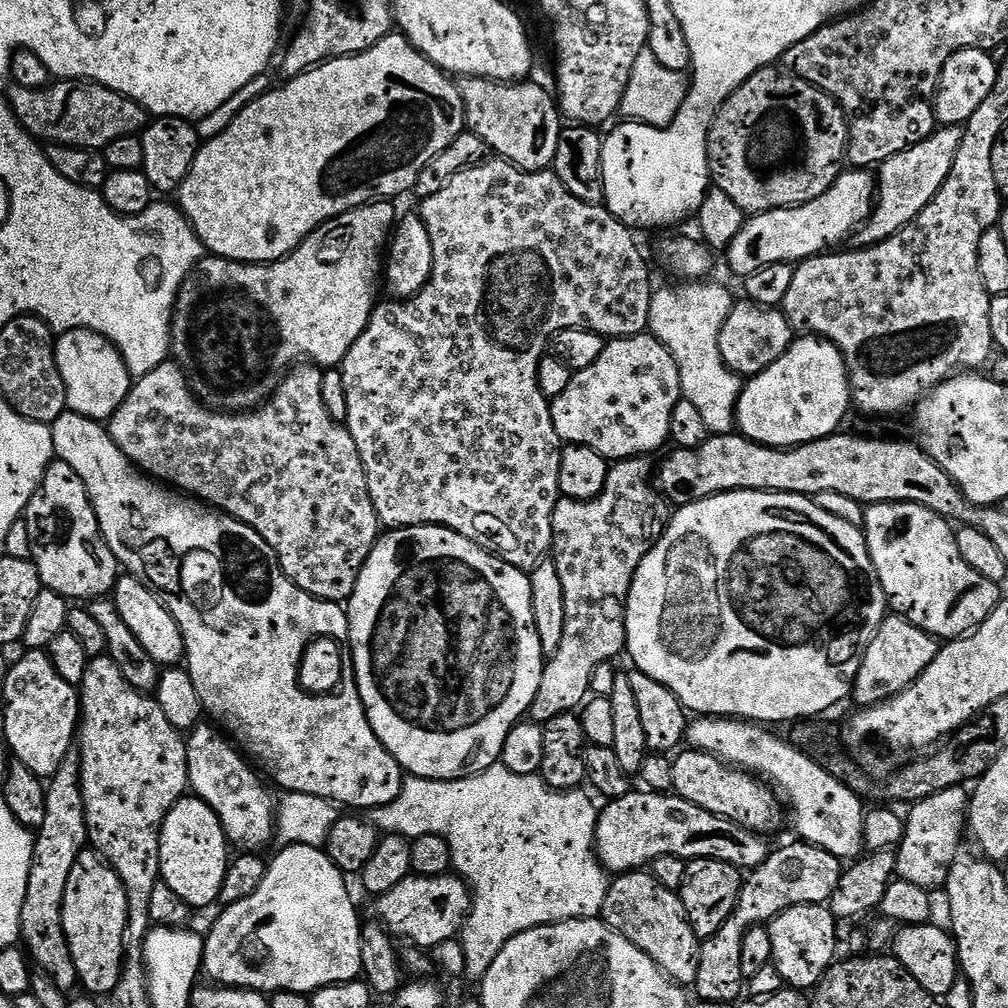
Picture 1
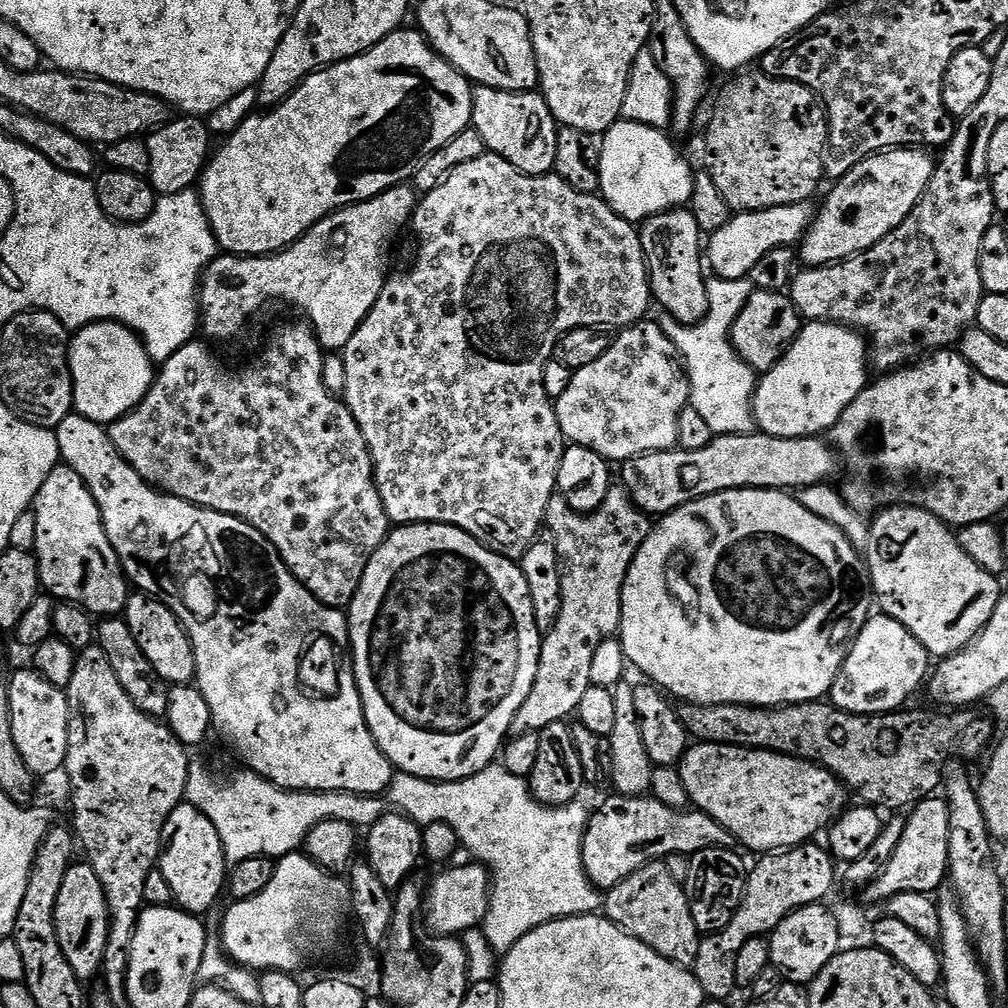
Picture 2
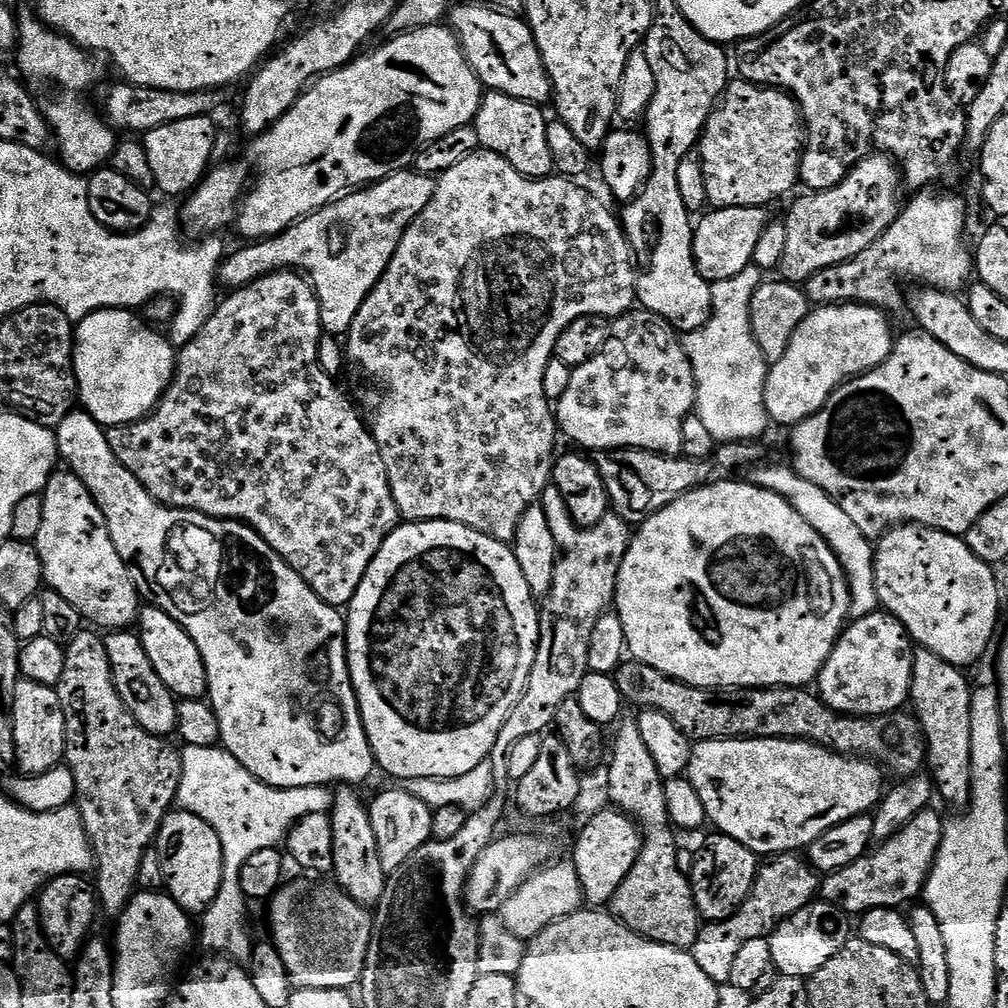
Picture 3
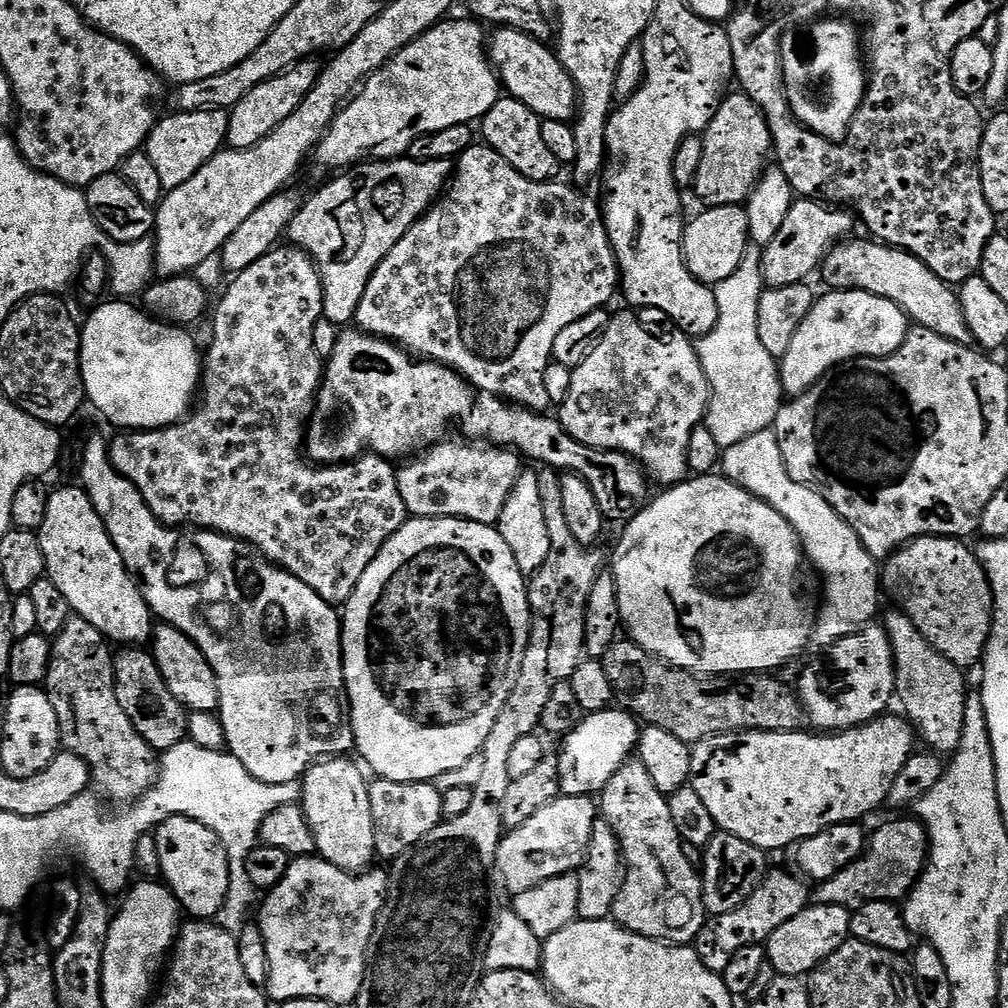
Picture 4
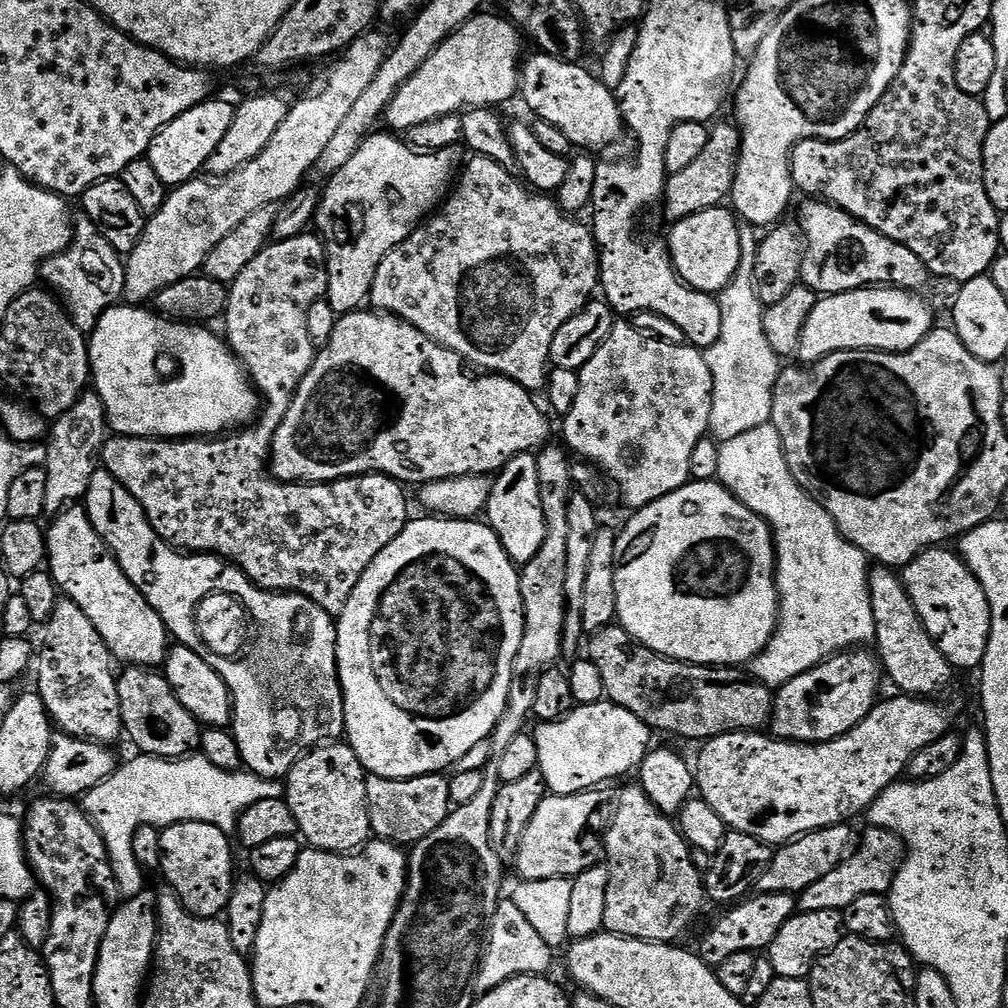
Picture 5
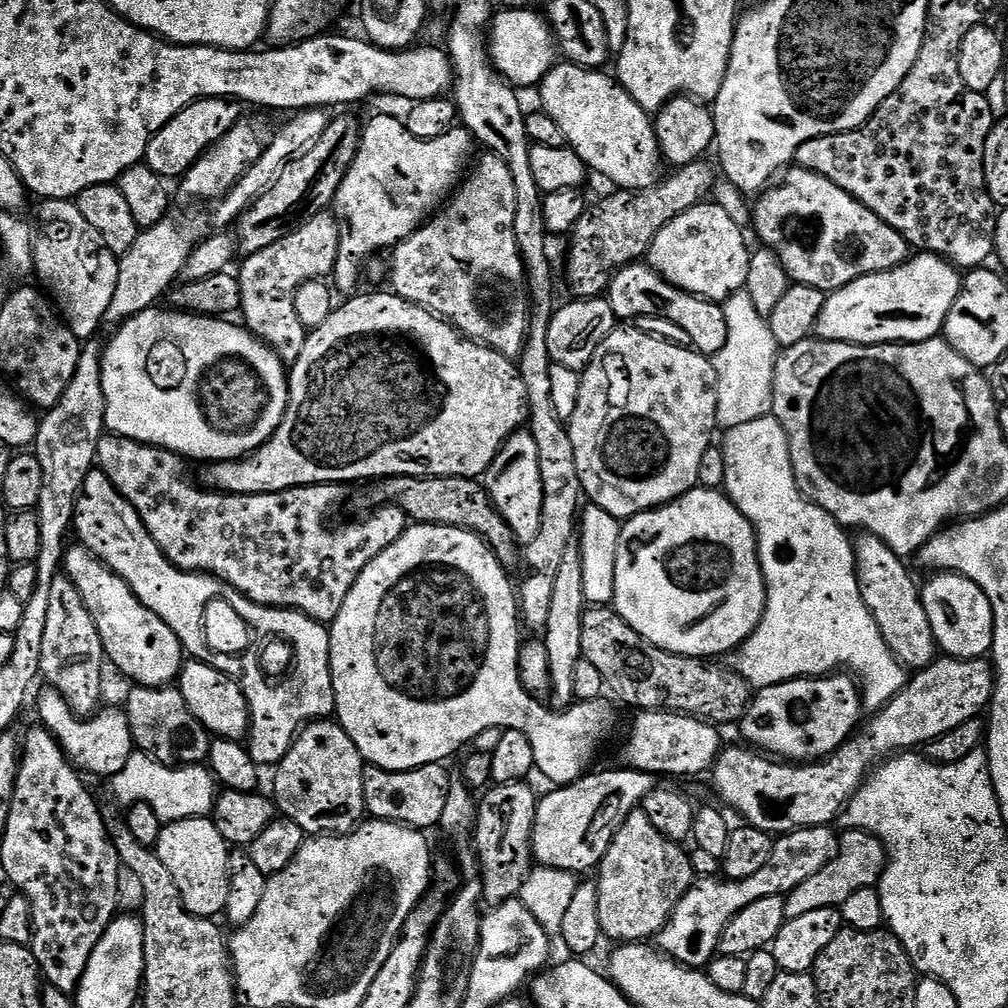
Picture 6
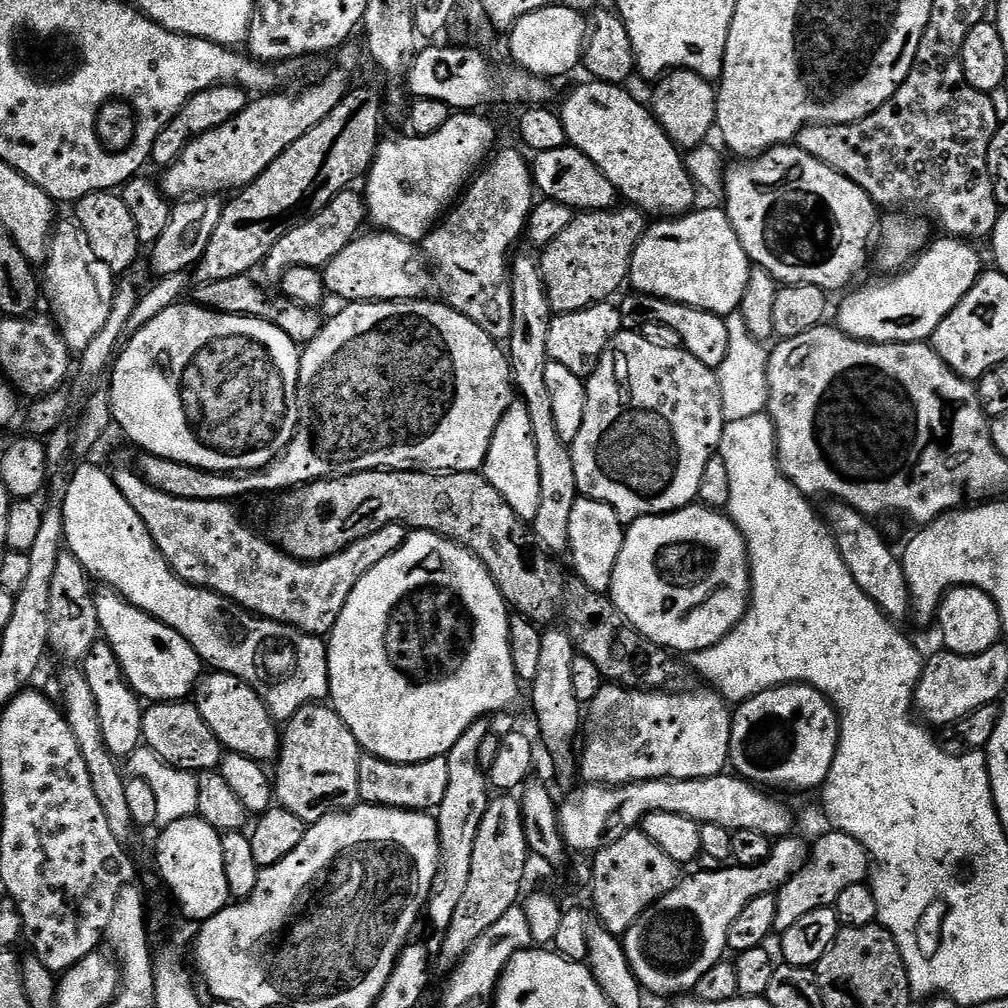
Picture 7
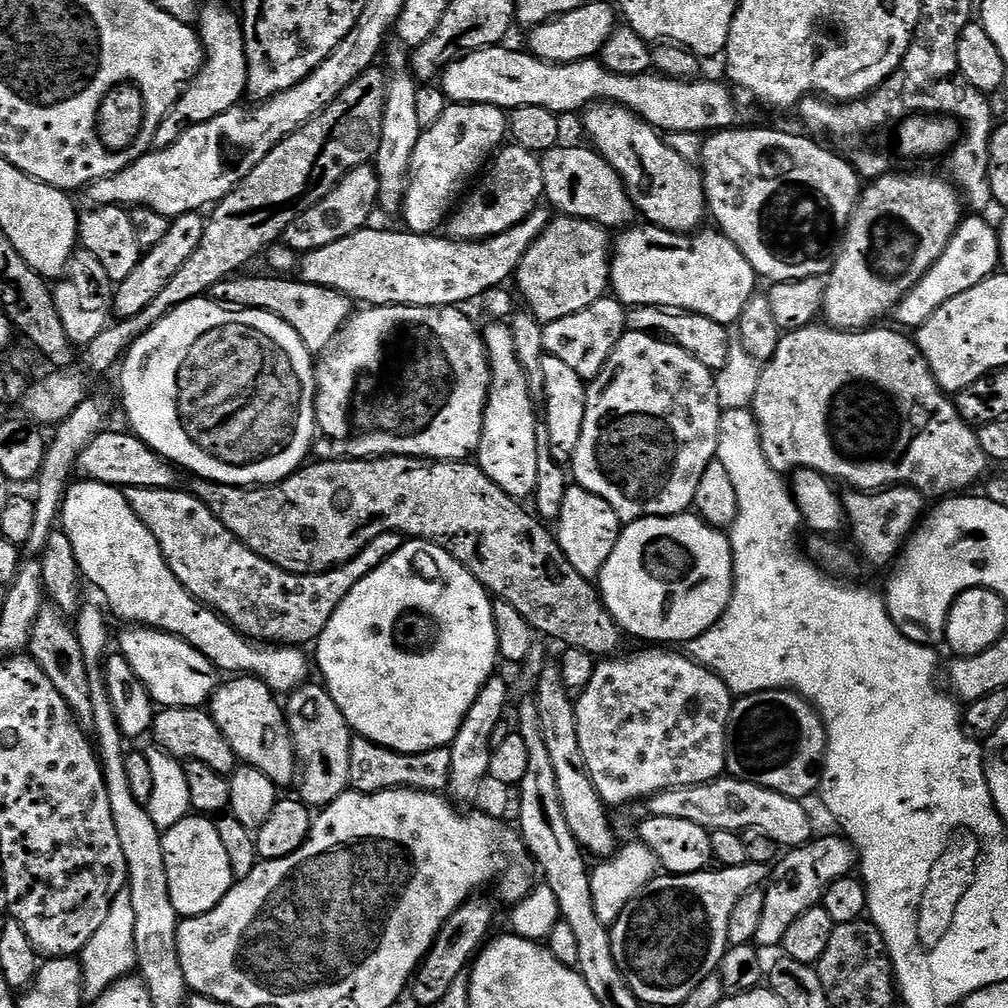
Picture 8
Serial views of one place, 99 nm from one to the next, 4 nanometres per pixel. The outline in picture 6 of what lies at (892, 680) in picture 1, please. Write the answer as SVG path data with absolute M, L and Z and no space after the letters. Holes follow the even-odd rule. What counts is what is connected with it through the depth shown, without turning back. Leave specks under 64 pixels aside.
M829 674L802 680L784 680L781 684L761 688L753 695L738 729L744 735L743 743L757 753L767 754L780 762L815 762L831 756L848 741L861 723L860 712L862 693L851 675Z

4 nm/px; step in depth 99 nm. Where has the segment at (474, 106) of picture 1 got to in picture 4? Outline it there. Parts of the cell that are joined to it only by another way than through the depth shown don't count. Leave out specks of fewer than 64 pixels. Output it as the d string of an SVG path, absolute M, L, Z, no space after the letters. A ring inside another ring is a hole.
M505 95L498 101L492 109L484 115L482 127L484 127L483 143L494 149L518 174L530 178L534 182L543 184L555 181L559 172L562 172L562 166L554 154L546 147L546 142L542 139L541 118L534 114L522 102L518 102L513 96Z

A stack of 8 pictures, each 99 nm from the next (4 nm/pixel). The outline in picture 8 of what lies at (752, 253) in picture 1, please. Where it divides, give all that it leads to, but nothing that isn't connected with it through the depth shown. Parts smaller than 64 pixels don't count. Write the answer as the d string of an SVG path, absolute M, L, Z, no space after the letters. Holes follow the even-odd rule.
M632 226L621 231L614 240L610 288L615 299L625 306L667 308L691 312L725 326L735 325L742 310L757 291L758 277L748 259L738 250L738 246L734 246L734 242L730 242L728 236L719 230L701 231L699 234L691 236L655 226L636 227Z

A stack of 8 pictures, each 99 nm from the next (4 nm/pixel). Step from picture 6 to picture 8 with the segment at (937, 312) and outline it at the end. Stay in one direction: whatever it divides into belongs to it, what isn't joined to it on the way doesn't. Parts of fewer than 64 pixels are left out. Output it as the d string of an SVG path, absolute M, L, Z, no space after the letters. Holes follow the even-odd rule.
M968 215L961 219L959 226L956 227L956 233L950 238L946 250L942 250L938 262L934 262L934 266L930 266L926 275L896 305L894 317L896 316L897 322L895 321L895 323L901 329L920 328L926 322L926 318L930 318L930 314L934 314L934 310L938 310L938 306L950 302L950 298L954 298L974 286L978 286L986 277L993 275L1001 267L1000 237L997 229L991 228L980 217L983 215Z

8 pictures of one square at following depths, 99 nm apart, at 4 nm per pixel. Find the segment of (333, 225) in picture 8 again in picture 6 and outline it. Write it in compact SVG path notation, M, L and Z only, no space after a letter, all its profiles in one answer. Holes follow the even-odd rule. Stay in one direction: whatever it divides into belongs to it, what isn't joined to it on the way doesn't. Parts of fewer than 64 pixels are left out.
M322 211L274 246L266 246L266 250L247 257L238 271L243 323L249 332L271 346L285 365L295 364L308 337L294 310L296 292L306 282L324 280L335 273L341 231L341 221L331 211Z

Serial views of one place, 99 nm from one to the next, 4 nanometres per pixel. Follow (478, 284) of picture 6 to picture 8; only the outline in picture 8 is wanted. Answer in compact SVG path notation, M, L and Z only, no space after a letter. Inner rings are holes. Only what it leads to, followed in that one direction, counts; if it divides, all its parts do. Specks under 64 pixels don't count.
M501 147L483 176L484 181L463 197L462 203L446 221L447 235L453 240L487 240L489 236L502 234L526 219L544 196L540 156L525 148Z

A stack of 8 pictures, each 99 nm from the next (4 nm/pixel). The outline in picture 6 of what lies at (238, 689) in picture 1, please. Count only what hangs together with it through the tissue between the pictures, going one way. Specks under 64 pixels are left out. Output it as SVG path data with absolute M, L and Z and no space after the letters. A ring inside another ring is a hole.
M94 470L86 478L86 482L80 491L80 497L76 503L76 519L74 521L74 532L79 543L83 544L89 552L94 553L107 568L117 572L122 579L130 586L130 590L134 590L134 594L140 599L145 606L154 614L158 614L158 618L162 618L162 622L166 622L166 626L170 626L170 630L176 632L176 637L180 639L180 645L184 647L185 653L193 660L201 660L203 664L209 664L231 676L233 680L237 680L240 688L244 691L244 697L248 703L248 709L252 715L252 725L248 728L246 737L246 747L248 753L254 758L254 762L258 766L275 766L279 764L282 758L286 758L286 754L290 750L292 741L300 734L300 730L312 723L314 720L327 720L335 713L336 695L334 694L334 686L332 685L332 667L330 666L330 632L325 625L320 624L316 620L310 619L306 614L294 612L290 608L267 608L265 604L255 604L248 596L242 595L234 586L230 586L226 582L222 582L216 576L205 576L202 572L184 572L181 568L175 568L169 562L159 546L154 542L154 538L150 538L150 534L146 530L146 526L142 522L142 518L134 510L134 506L130 506L130 502L126 498L120 496L119 490L112 485L110 478L106 478L106 474L99 470Z

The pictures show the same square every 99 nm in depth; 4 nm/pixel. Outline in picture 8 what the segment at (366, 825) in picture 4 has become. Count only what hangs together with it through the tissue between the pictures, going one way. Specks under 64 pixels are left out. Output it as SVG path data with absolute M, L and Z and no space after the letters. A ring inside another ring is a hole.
M305 682L290 693L288 704L286 700L286 715L292 745L296 747L299 799L313 809L323 810L342 793L349 791L350 746L354 733L323 683L312 683Z

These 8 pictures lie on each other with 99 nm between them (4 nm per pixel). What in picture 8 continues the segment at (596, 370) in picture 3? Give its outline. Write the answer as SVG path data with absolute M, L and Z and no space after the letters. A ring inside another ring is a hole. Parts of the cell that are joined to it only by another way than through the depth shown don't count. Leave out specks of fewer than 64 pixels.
M625 331L624 337L617 342L610 358L596 377L586 388L586 414L582 418L582 438L578 438L578 446L570 461L570 476L579 487L590 490L590 494L598 494L618 514L622 522L644 520L648 516L679 516L687 513L695 505L698 482L702 482L702 474L711 460L716 459L718 450L718 434L720 433L720 413L716 377L698 358L694 358L682 346L672 343L667 338L650 332Z

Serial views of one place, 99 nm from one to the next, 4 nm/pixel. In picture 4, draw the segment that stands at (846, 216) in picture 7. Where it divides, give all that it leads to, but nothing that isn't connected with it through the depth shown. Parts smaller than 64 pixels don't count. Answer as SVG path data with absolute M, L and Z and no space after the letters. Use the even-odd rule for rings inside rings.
M848 238L837 243L825 256L822 273L829 289L872 292L903 308L913 325L937 332L942 338L950 338L959 344L973 343L970 326L966 326L966 314L962 314L960 298L953 285L938 278L926 262L902 248L894 248L872 238L856 239Z

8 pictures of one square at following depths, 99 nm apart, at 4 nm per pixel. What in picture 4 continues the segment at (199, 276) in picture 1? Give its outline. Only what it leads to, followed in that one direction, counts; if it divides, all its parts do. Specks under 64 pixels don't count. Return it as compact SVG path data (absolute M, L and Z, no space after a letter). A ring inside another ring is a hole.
M374 160L333 175L336 177L321 192L305 199L298 214L294 214L286 236L295 247L304 249L316 263L320 281L324 284L323 319L337 326L348 326L355 321L362 294L366 294L366 286L374 270L382 258L386 258L386 254L398 246L398 242L416 225L416 221L436 203L453 172L454 164L450 160Z

